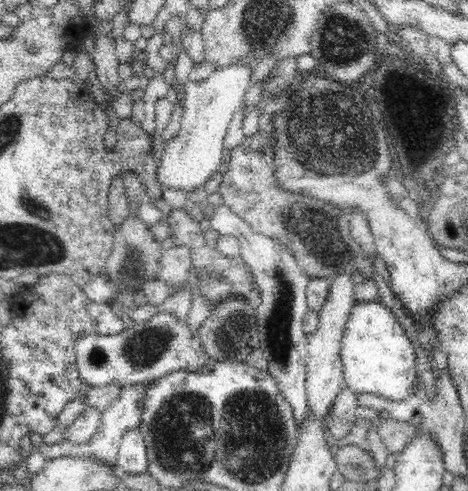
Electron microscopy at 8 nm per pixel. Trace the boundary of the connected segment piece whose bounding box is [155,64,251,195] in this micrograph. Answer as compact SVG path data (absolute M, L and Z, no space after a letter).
M234 64L216 69L202 81L189 80L185 83L182 100L182 117L178 129L172 129L166 136L165 151L157 166L155 179L161 188L184 190L191 195L200 195L208 179L220 171L224 138L232 116L244 102L244 94L250 87L251 68L249 64Z

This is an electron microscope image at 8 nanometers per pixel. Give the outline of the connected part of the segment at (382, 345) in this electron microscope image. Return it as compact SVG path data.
M380 301L356 303L351 309L346 329L341 339L340 357L343 366L343 379L354 393L376 395L394 402L413 397L417 384L416 350L412 340L408 338L404 326L396 320L394 312Z

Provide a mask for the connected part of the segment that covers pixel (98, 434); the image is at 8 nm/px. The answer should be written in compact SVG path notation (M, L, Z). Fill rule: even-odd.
M140 383L136 385L130 385L123 388L120 397L106 410L101 412L101 422L97 431L93 434L88 442L84 444L70 443L65 439L60 443L46 444L42 442L37 447L34 447L33 452L42 454L47 460L61 458L61 457L82 457L90 458L96 461L102 461L110 465L110 467L118 468L119 452L118 444L123 437L123 434L130 429L136 429L141 419L142 403L144 399L144 392L150 388L150 383Z

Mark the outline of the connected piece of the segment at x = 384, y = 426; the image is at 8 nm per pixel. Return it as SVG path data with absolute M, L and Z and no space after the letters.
M388 418L377 427L377 433L393 456L398 456L404 448L418 436L419 425Z

